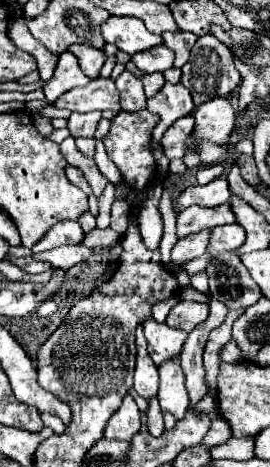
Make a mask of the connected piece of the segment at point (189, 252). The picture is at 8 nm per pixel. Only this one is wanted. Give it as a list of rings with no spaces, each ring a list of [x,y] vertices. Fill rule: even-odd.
[[[201,230],[197,234],[191,234],[189,238],[179,240],[171,250],[171,264],[183,266],[185,262],[201,256],[207,250],[207,242],[209,242],[209,230]]]

